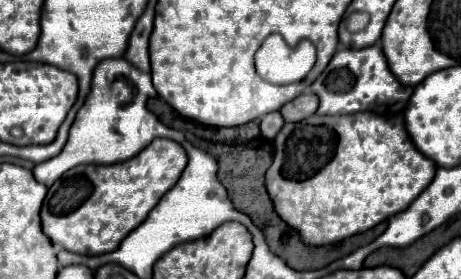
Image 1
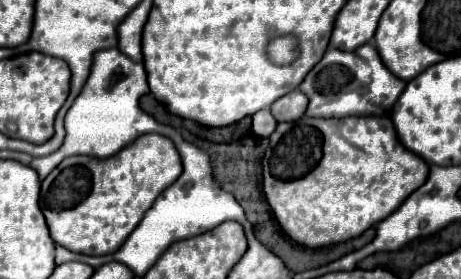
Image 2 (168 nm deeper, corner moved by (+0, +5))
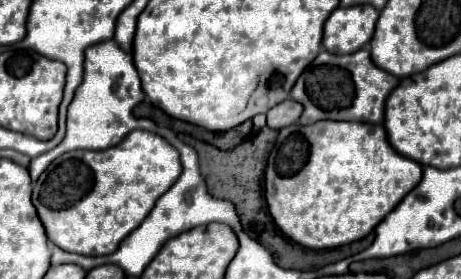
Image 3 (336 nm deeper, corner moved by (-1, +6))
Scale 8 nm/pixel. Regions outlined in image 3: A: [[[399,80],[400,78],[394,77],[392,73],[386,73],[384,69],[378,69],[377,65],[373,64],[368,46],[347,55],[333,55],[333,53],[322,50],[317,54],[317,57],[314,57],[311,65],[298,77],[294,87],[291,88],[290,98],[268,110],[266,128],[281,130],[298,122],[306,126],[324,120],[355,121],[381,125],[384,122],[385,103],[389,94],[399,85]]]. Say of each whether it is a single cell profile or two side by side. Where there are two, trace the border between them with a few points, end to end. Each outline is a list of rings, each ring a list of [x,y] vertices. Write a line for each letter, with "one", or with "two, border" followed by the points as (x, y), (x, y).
A: two, border (289, 98), (296, 100), (302, 106), (299, 121)

